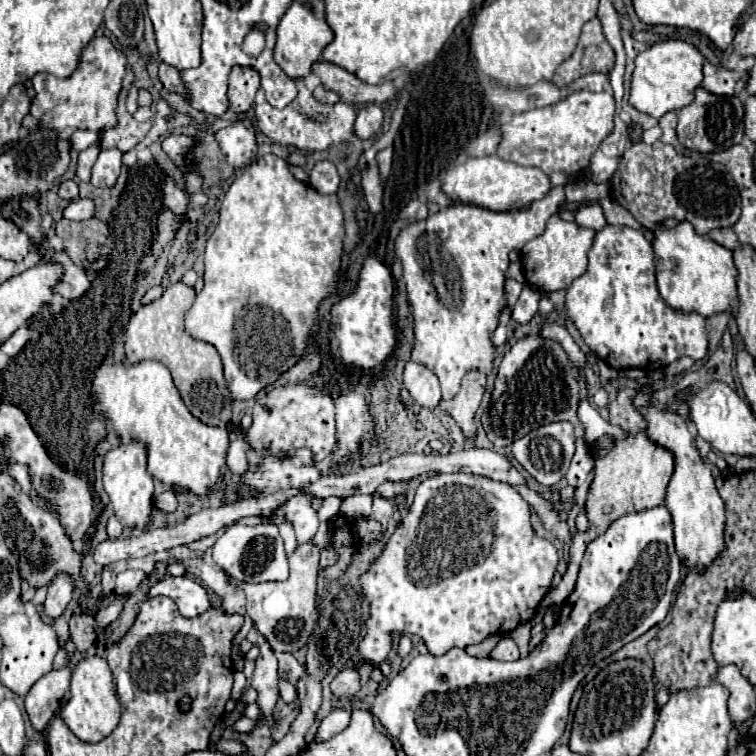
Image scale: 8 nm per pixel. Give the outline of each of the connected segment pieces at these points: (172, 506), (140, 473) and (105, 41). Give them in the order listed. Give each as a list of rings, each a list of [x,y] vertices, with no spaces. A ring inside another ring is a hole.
[[[168,490],[168,492],[156,494],[154,496],[154,506],[160,508],[162,512],[174,512],[176,510],[176,496],[174,496],[174,492]]]
[[[140,440],[120,444],[118,448],[106,452],[104,456],[104,490],[110,496],[114,514],[124,526],[144,528],[148,524],[148,514],[152,512],[154,482],[146,468],[146,462],[148,462],[148,446],[140,444]]]
[[[106,36],[94,38],[80,52],[80,60],[72,76],[56,78],[48,72],[40,72],[32,78],[36,98],[32,100],[30,114],[54,130],[84,128],[100,132],[112,128],[116,126],[114,108],[124,72],[126,72],[126,56],[122,54],[122,50],[118,50]]]

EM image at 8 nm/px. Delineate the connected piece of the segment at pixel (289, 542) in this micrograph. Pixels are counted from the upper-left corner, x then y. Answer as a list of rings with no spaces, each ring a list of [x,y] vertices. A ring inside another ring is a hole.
[[[282,524],[280,526],[280,536],[284,538],[284,546],[286,546],[286,554],[290,556],[294,550],[296,550],[296,536],[294,536],[294,530],[288,528],[288,524]]]

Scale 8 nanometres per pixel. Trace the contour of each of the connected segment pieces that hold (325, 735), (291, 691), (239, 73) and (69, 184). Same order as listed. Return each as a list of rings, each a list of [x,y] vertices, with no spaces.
[[[336,708],[330,712],[330,716],[326,716],[318,728],[318,738],[316,740],[330,740],[332,736],[340,734],[346,726],[350,724],[350,712]]]
[[[280,682],[280,696],[286,704],[294,704],[294,700],[298,698],[296,694],[296,688],[290,684],[290,682]]]
[[[236,66],[230,72],[230,84],[228,84],[230,110],[236,114],[246,114],[254,106],[254,96],[258,88],[260,88],[260,76],[252,68]]]
[[[66,180],[58,186],[58,196],[72,202],[72,200],[78,200],[80,194],[78,194],[78,184],[74,180]]]

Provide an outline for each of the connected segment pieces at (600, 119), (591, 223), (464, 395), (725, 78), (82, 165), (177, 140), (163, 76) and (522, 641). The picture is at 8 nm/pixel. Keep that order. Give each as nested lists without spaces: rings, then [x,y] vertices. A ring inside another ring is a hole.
[[[580,90],[552,106],[514,114],[508,124],[500,124],[502,142],[498,146],[498,156],[520,166],[536,166],[546,174],[564,170],[574,180],[582,178],[588,174],[592,152],[614,128],[614,110],[614,96],[610,92]]]
[[[582,206],[576,212],[576,222],[584,228],[592,228],[592,230],[600,230],[602,226],[606,226],[606,220],[602,216],[602,210],[598,206]]]
[[[472,370],[464,376],[460,392],[452,400],[440,400],[433,412],[437,415],[450,414],[458,422],[458,426],[462,428],[464,436],[474,438],[474,434],[476,434],[474,414],[480,406],[484,388],[486,388],[486,376],[482,372]]]
[[[704,62],[704,80],[702,86],[712,94],[724,96],[738,96],[748,84],[748,72],[728,70],[724,66],[714,66]]]
[[[90,146],[86,148],[84,152],[80,152],[78,156],[78,172],[76,176],[82,180],[82,182],[90,182],[90,172],[92,172],[92,166],[96,164],[96,156],[98,156],[100,148],[98,146]]]
[[[168,136],[168,138],[164,138],[164,142],[162,142],[162,148],[166,150],[166,154],[178,164],[178,166],[182,166],[184,164],[184,154],[190,150],[194,146],[194,138],[190,138],[190,136]]]
[[[160,62],[160,82],[164,84],[166,90],[178,92],[178,94],[184,96],[184,88],[182,88],[182,82],[180,82],[180,72],[176,68],[172,68],[170,64]]]
[[[522,624],[518,626],[516,630],[508,632],[508,636],[512,636],[520,648],[520,658],[526,658],[528,656],[528,644],[530,644],[530,624]]]

